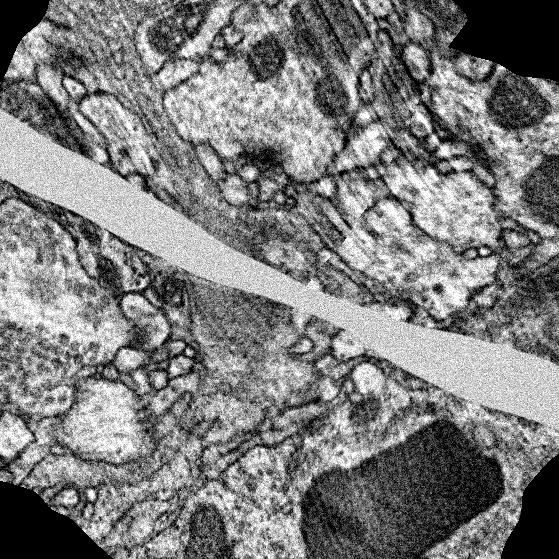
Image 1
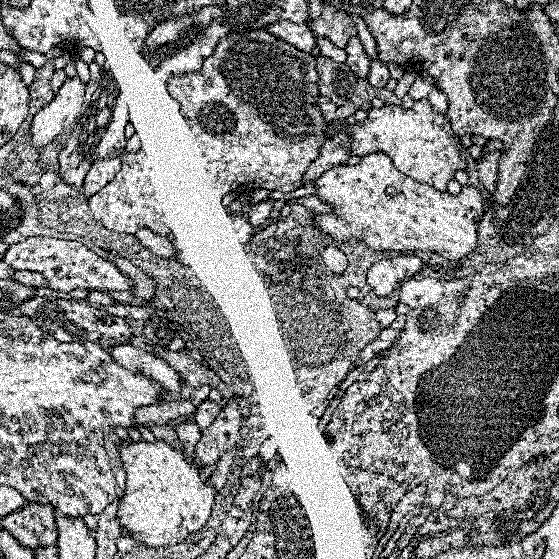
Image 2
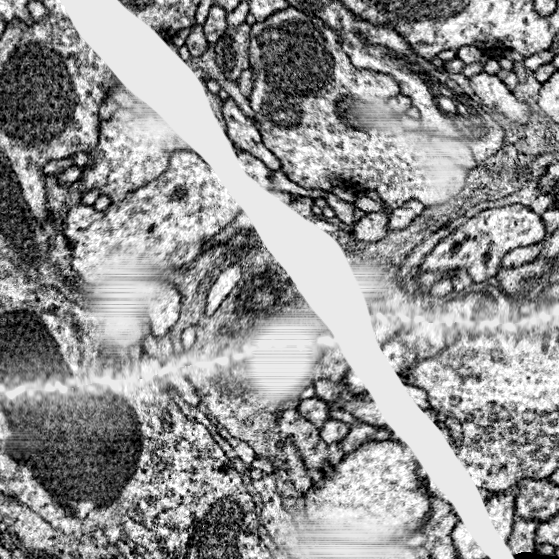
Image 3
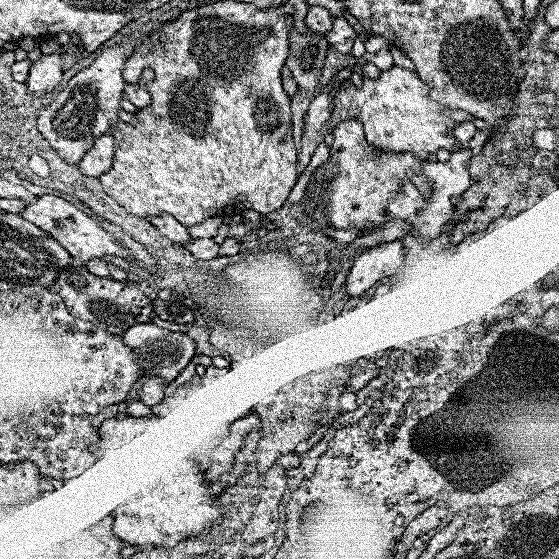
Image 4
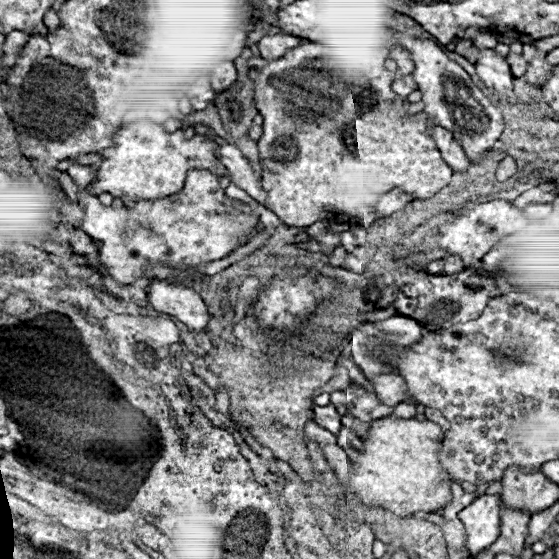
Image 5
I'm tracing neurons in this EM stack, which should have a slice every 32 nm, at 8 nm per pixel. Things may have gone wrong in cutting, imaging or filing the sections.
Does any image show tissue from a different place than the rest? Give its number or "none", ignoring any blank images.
none

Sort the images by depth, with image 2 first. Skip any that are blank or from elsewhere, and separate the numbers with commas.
2, 3, 1, 5, 4

